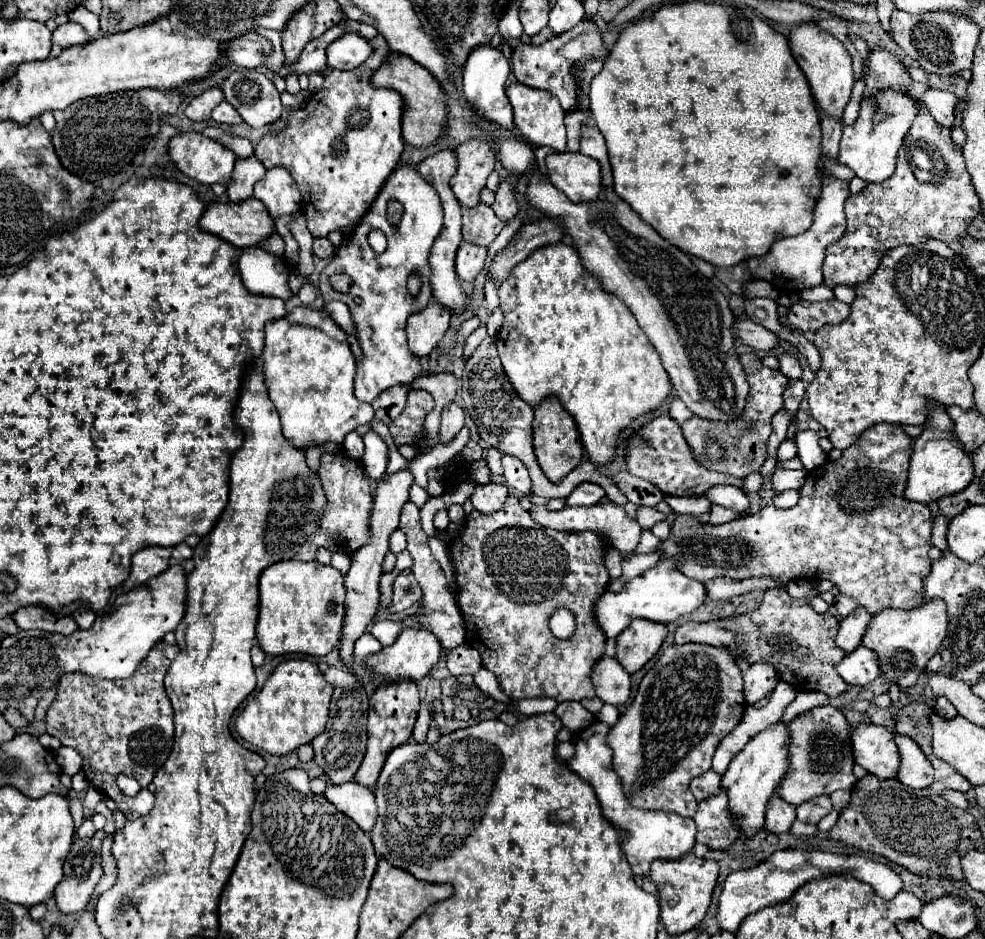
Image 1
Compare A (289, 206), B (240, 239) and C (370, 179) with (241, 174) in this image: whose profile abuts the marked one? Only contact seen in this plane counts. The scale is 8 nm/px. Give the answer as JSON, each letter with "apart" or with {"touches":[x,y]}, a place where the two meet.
{"A":{"touches":[257,181]},"B":{"touches":[242,200]},"C":{"touches":[260,161]}}

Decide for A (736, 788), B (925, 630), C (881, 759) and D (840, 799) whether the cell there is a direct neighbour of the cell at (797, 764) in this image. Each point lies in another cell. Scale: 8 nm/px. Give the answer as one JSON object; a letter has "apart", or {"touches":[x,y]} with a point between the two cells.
{"A":{"touches":[787,760]},"B":"apart","C":{"touches":[851,745]},"D":{"touches":[839,789]}}

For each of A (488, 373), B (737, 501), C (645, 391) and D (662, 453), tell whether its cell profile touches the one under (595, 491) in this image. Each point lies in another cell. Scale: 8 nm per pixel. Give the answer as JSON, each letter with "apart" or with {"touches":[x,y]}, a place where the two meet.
{"A":{"touches":[588,481]},"B":"apart","C":"apart","D":"apart"}

